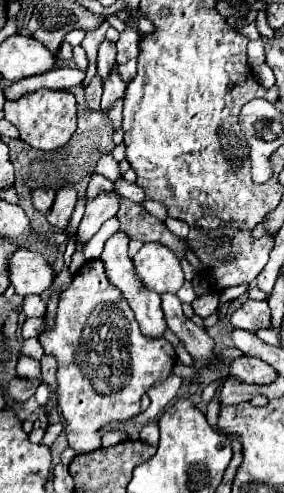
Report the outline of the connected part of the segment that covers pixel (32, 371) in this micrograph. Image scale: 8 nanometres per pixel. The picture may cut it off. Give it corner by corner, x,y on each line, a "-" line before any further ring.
20,354
16,372
18,372
20,378
38,378
38,376
40,376
40,362
36,362
36,360
30,358
30,356

